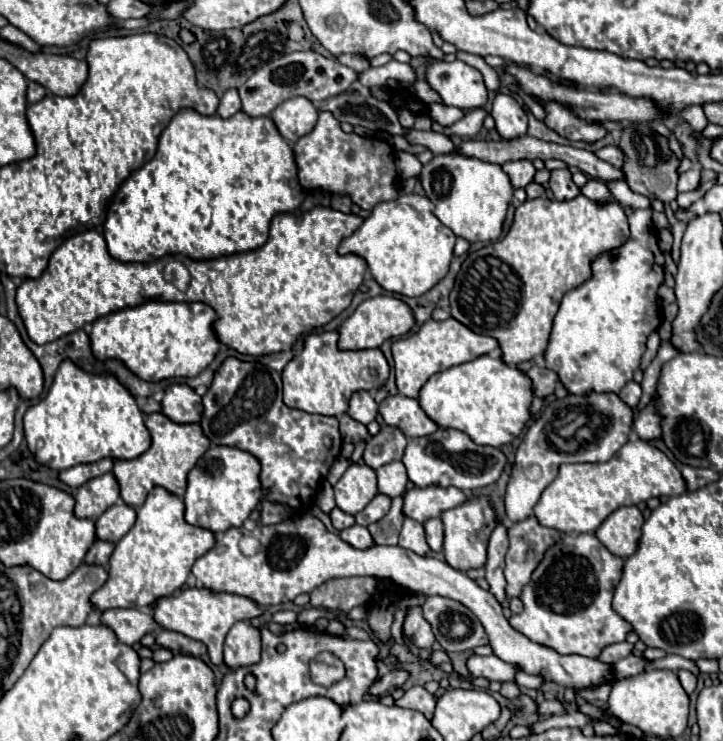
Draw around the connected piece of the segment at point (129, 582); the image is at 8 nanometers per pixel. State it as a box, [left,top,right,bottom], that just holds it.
[92,487,216,611]

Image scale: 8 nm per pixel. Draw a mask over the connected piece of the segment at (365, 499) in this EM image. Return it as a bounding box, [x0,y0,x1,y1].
[334,463,378,515]

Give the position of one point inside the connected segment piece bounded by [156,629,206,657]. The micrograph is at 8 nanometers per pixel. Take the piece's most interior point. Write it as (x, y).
(177, 643)

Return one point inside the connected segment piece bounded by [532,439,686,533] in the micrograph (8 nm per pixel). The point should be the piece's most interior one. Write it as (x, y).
(582, 496)

